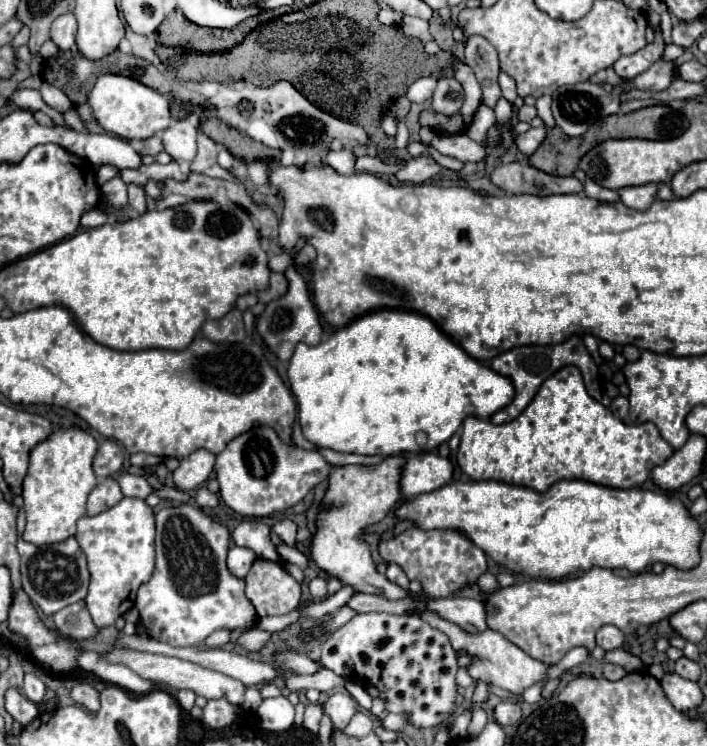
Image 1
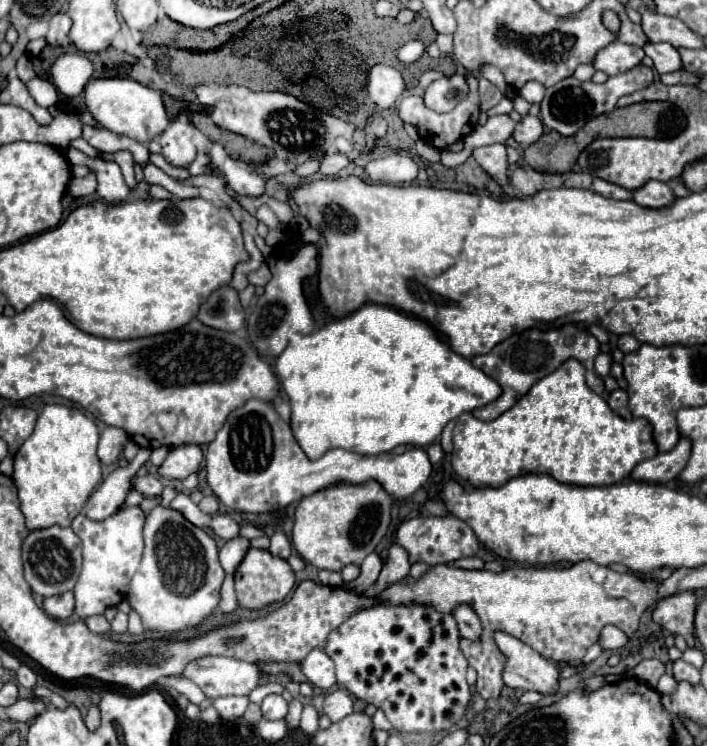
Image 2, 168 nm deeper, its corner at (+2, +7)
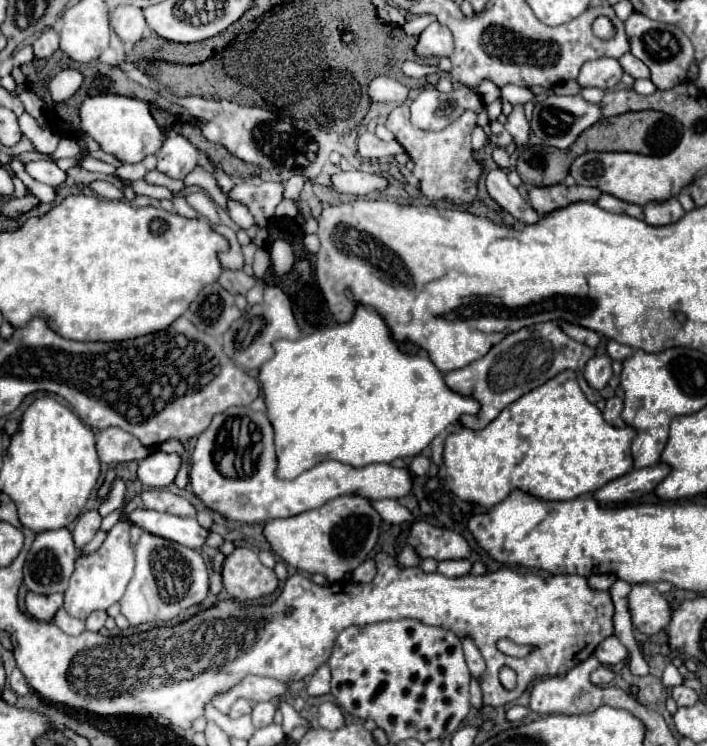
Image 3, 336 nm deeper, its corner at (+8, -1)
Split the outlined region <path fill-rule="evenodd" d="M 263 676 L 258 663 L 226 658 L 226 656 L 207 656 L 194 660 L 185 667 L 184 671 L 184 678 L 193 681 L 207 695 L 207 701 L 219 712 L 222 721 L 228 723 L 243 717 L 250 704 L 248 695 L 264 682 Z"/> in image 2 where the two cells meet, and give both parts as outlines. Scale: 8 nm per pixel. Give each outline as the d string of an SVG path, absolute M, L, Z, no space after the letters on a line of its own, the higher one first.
M207 656L185 667L184 678L193 681L211 702L220 697L249 695L263 681L261 666L226 656Z
M248 695L220 697L210 702L215 707L223 722L233 723L243 717L250 700Z

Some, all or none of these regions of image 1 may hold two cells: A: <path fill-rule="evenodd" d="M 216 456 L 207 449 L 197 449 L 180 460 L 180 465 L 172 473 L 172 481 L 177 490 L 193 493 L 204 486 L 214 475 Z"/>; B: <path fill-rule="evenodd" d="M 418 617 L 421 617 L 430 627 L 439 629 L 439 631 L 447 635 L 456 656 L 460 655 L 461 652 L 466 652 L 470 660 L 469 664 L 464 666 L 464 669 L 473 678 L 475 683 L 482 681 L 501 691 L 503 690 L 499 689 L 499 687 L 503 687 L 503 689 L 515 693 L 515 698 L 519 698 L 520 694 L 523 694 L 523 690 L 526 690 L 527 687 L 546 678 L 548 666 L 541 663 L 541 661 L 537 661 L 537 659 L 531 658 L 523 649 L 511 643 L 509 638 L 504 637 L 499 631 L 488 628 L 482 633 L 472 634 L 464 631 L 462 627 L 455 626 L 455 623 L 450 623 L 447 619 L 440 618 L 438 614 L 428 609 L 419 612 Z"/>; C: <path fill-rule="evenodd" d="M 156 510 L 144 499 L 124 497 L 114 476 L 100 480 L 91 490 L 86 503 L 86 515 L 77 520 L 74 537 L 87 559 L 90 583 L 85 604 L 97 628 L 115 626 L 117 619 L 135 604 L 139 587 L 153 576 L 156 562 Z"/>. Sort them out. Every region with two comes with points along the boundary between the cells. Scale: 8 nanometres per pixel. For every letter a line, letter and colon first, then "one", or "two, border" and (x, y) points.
A: one
B: one
C: two, border (123, 498), (96, 514), (86, 515)

